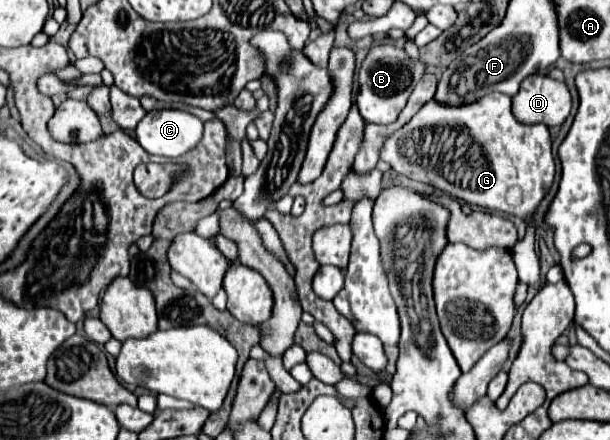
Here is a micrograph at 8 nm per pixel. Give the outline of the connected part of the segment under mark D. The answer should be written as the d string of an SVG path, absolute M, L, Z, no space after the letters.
M532 74L532 76L524 78L524 82L520 84L520 92L512 98L512 112L514 112L516 120L522 124L560 126L568 118L570 106L572 106L572 98L570 98L566 84L558 82L550 76L542 76L542 74Z

